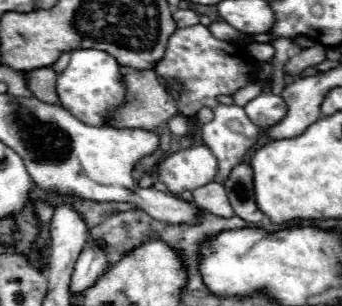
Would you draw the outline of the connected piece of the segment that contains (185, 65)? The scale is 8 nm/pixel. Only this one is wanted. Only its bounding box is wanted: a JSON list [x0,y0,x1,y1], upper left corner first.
[155,25,259,117]

